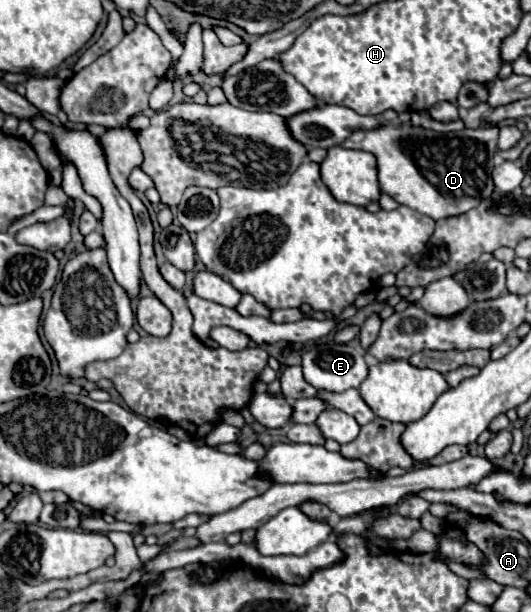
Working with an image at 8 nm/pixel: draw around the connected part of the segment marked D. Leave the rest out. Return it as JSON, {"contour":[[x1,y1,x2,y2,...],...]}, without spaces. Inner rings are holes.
{"contour":[[386,123,378,129,360,129,352,133,342,143,342,147,370,151,376,157,380,189,396,199,400,205,416,209,438,221,444,217,466,213,482,199,492,195,492,157,496,153,496,141,496,127,436,133,424,127]]}

